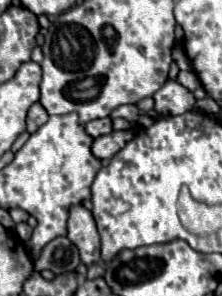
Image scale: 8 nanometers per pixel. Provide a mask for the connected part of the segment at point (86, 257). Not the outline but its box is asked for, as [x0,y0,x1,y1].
[68,205,100,265]

